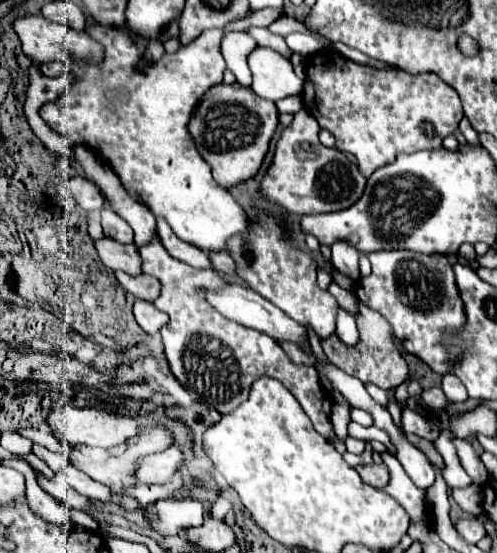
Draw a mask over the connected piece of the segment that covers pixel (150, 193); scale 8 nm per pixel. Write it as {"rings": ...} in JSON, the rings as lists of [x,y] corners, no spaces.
{"rings":[[[95,24],[93,28],[89,28],[89,34],[105,46],[103,64],[89,64],[87,68],[67,66],[67,72],[79,76],[79,82],[55,104],[47,104],[41,108],[43,120],[53,130],[69,138],[73,146],[87,144],[99,156],[103,156],[115,170],[115,174],[121,178],[123,186],[127,190],[137,192],[155,216],[163,216],[181,240],[195,244],[205,252],[227,250],[227,240],[243,232],[249,232],[251,222],[245,210],[233,200],[229,190],[217,186],[217,182],[211,176],[209,164],[201,158],[193,144],[193,138],[187,132],[189,116],[199,98],[211,86],[223,80],[225,60],[221,56],[221,40],[225,36],[225,30],[205,30],[201,36],[197,36],[197,40],[193,40],[187,46],[181,46],[175,54],[165,54],[159,62],[155,62],[149,68],[137,68],[141,54],[133,44],[131,36],[121,28]]]}

